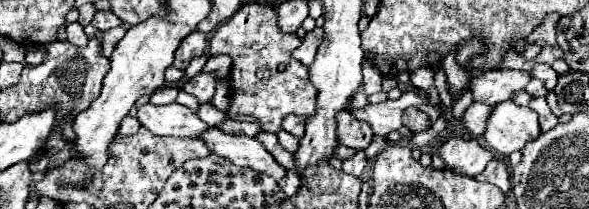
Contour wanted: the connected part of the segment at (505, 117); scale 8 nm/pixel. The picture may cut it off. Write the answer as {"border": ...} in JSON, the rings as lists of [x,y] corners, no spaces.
{"border":[[[503,101],[501,105],[493,107],[493,113],[487,121],[487,131],[483,137],[489,149],[501,155],[511,155],[513,151],[521,151],[525,143],[535,141],[539,135],[541,135],[541,127],[539,127],[535,111],[531,111],[529,107],[517,107],[513,101]]]}

